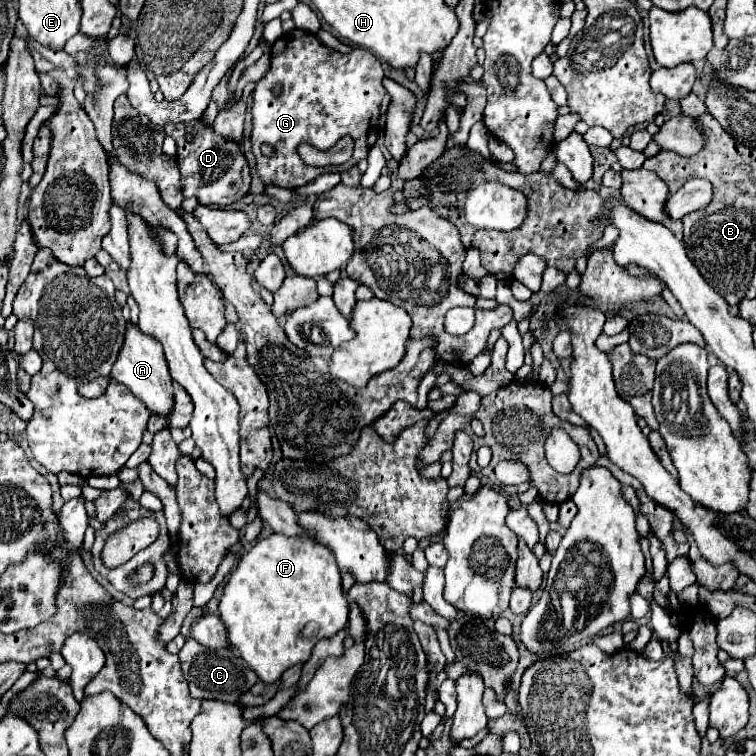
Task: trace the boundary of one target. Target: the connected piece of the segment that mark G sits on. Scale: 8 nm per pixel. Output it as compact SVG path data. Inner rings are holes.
M298 30L282 34L270 48L270 70L266 76L256 84L254 98L252 98L252 152L256 156L256 168L258 176L264 182L264 186L280 186L280 188L300 188L308 182L312 182L316 176L324 172L344 172L352 166L356 166L362 158L368 156L368 150L374 146L378 138L378 120L380 120L380 104L386 96L386 90L382 86L382 64L372 56L370 52L364 52L360 48L340 54L328 46L324 46L312 32ZM274 86L282 86L280 94L274 94ZM342 136L352 136L356 146L350 162L342 166L330 166L330 168L314 168L304 164L304 160L298 154L298 146L302 142L308 142L310 146L318 150L330 150ZM272 144L276 148L276 154L272 158L262 156L260 146Z

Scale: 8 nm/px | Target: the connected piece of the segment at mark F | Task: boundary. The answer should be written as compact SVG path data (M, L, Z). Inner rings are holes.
M270 534L256 542L240 560L232 572L224 594L220 598L220 618L224 620L230 644L238 648L244 662L266 684L280 680L282 672L294 664L304 664L310 658L314 644L322 638L336 636L348 622L348 600L342 590L342 576L336 560L328 548L314 542L308 536L284 536Z

